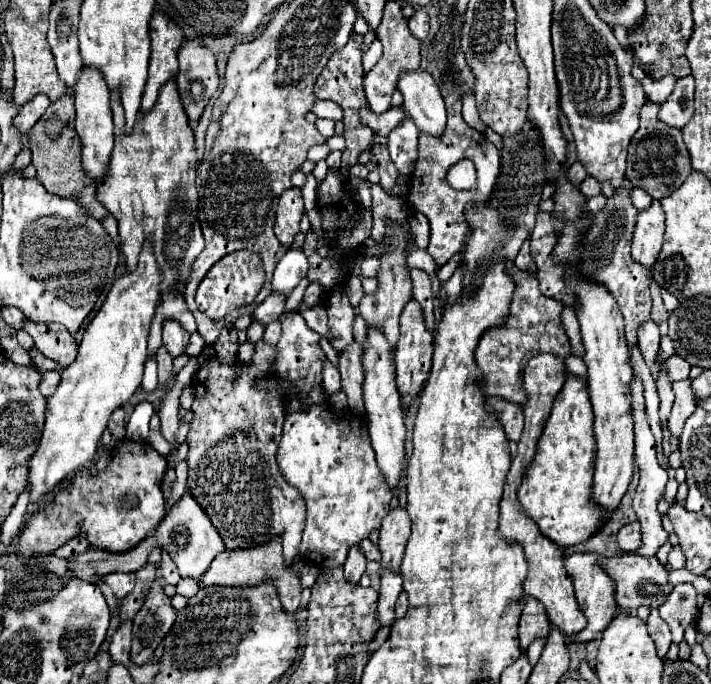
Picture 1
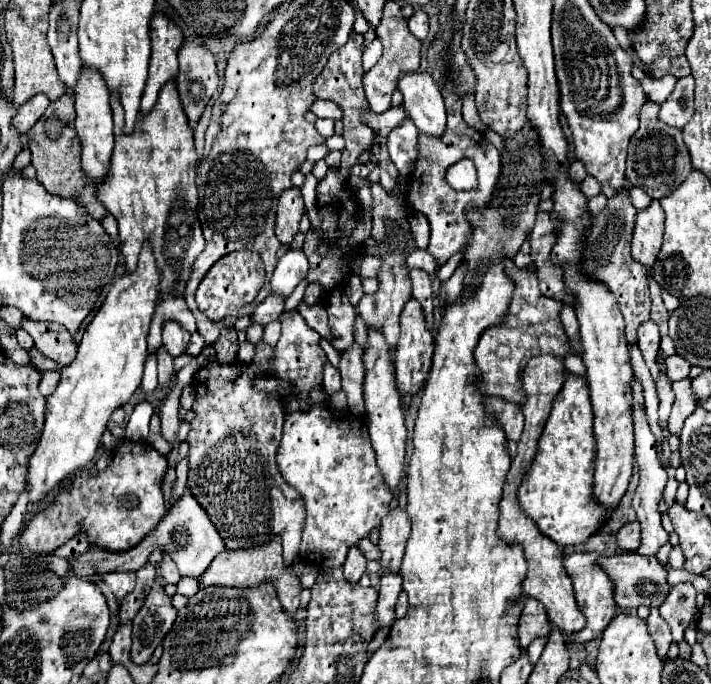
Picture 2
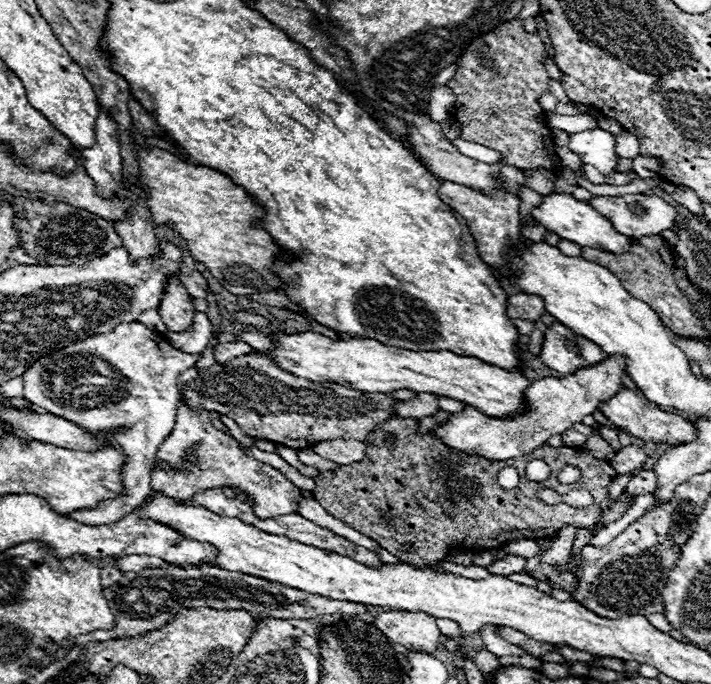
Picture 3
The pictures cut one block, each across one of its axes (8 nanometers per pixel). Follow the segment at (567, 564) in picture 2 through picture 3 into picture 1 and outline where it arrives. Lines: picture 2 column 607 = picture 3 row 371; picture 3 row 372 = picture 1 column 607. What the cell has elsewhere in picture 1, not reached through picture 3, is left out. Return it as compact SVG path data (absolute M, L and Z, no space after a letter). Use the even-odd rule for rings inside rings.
M576 552L576 554L568 556L564 564L566 564L566 568L568 568L568 572L572 574L572 580L574 580L578 606L584 612L584 616L588 618L588 626L580 634L576 634L574 642L584 642L586 644L586 642L594 640L616 616L616 612L618 612L618 606L616 606L616 600L614 600L616 586L614 586L612 578L608 578L606 570L600 566L598 554L594 554L594 552Z

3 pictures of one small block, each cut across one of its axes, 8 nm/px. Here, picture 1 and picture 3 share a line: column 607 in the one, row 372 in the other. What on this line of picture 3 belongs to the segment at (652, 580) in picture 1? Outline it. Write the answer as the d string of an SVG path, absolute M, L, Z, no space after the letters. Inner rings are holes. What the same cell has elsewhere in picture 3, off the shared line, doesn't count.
M554 322L544 332L540 360L562 376L572 374L576 368L596 364L604 358L606 354L594 342L582 338L580 334L562 326L560 322Z

